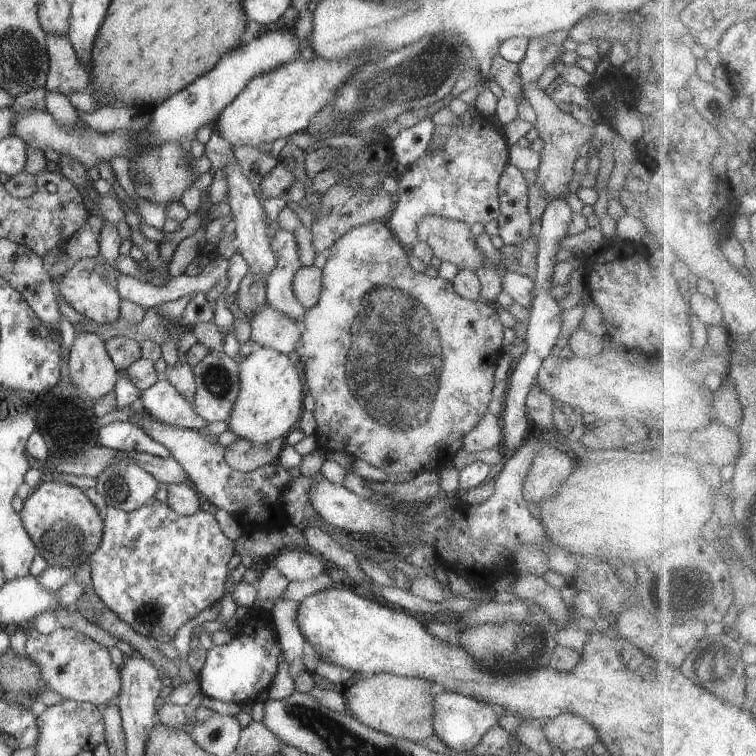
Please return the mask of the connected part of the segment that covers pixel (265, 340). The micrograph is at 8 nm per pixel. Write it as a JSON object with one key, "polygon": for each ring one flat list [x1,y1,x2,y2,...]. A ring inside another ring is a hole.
{"polygon":[[268,306,250,316,249,322,251,340,256,346,270,347,285,355,294,351,302,334,302,324]]}

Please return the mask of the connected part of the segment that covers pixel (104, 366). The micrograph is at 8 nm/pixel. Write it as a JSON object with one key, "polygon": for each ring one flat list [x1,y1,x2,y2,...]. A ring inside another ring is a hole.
{"polygon":[[78,333,68,356,68,376,77,396,87,403,96,402,112,392,119,374,96,333]]}

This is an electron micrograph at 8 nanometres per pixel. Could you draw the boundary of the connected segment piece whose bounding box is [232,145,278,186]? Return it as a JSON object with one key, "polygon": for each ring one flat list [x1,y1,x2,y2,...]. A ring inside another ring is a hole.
{"polygon":[[241,145,232,149,236,162,240,165,247,180,254,186,261,185,265,181,265,176,276,166,278,161,270,153,264,154,256,147]]}

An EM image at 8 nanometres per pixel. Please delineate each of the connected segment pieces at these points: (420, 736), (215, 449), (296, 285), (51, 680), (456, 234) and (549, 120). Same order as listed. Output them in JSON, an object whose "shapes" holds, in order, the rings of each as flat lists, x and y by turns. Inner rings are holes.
{"shapes":[[[390,673,360,676,343,688,348,712,374,730,384,734,424,742,433,731,433,700,445,688,429,680,414,677,399,677]],[[139,405,135,407,144,416,142,422,147,426,145,432,156,442,168,447,171,457,177,460,186,471,188,484,191,484,197,492,200,492,200,496,204,496,206,500,211,501,217,509,224,509,232,513,232,516,235,516,235,519,242,525,244,533,252,533,254,530,256,532,268,532,287,523,284,503,281,501,281,498,282,493,290,486,293,478,284,467,270,463,269,465,258,467,249,473,234,470,226,464,225,450,220,443,213,444,208,436,201,436,195,429,183,429,162,424,144,412]],[[314,265,300,267,294,275,291,284,293,293,306,310,312,308,319,301,323,287,322,277,322,269]],[[60,626,47,635,34,628,28,628,25,633,27,655,40,667,43,684,48,689,64,699,92,703,98,708,116,700,121,691,120,671,104,645,84,633]],[[426,215,417,224,417,240,427,244,442,262,450,261,459,270,475,270,486,262,479,252,470,226,441,216]],[[537,82,528,87,522,87,521,93,532,105,537,114,538,136,544,140,544,148,541,152,541,161,537,168,536,182,545,192,547,202,550,199,558,197,568,198,568,184,573,179,574,163,579,157,578,150,582,144,594,141,592,128,589,125,580,123,578,119,572,116,572,113,561,111,554,99,551,99,543,90,538,88]]]}

